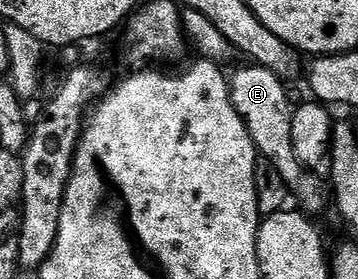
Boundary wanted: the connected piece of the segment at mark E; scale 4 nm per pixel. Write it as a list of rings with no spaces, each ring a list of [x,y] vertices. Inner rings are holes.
[[[243,64],[239,71],[229,78],[231,87],[231,103],[241,116],[249,136],[253,140],[258,157],[262,161],[273,164],[277,172],[281,172],[281,180],[285,180],[288,191],[299,197],[298,205],[308,215],[316,216],[329,206],[329,194],[325,189],[325,182],[318,178],[318,173],[312,172],[308,167],[302,166],[297,160],[297,152],[293,152],[293,101],[287,95],[284,79],[278,78],[263,66]]]

